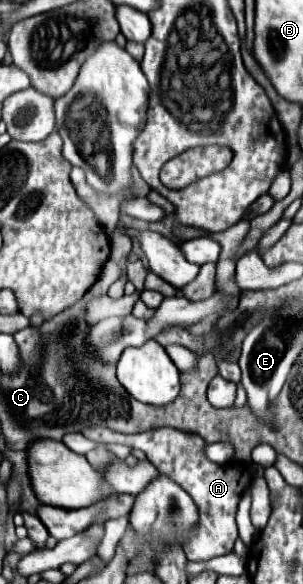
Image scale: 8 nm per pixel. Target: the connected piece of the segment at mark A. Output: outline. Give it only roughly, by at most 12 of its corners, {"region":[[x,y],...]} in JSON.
{"region":[[179,429],[123,435],[81,431],[97,443],[145,451],[199,507],[183,551],[207,561],[233,551],[247,465],[213,463],[205,441]]}

